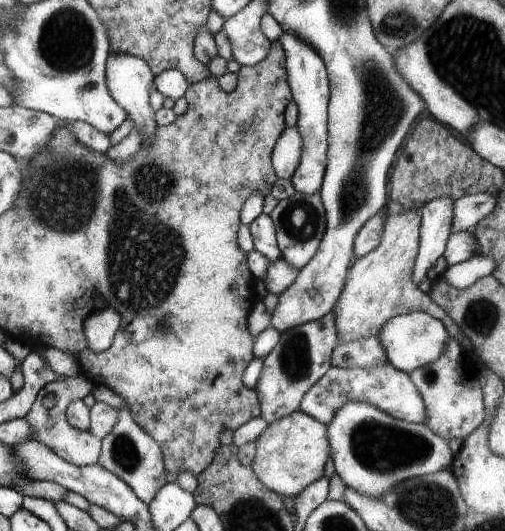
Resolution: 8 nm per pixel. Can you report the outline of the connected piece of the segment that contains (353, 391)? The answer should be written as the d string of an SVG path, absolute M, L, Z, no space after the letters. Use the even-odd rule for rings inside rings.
M391 364L367 368L329 367L317 381L309 386L301 398L298 410L323 425L329 425L333 415L347 401L361 401L365 405L373 405L381 413L387 413L395 419L411 423L425 423L425 405L421 401L421 393L417 393L408 374L395 369Z

